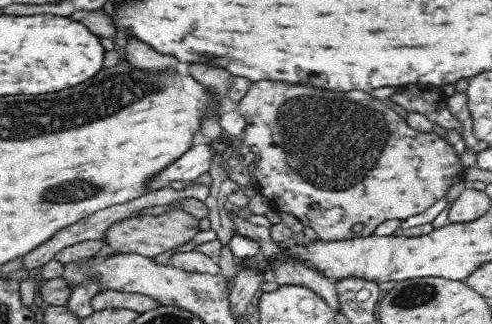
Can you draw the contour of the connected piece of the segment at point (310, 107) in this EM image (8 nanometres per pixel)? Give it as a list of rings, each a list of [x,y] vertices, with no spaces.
[[[259,81],[252,86],[245,97],[238,102],[237,111],[243,115],[246,126],[242,135],[242,140],[238,144],[238,154],[247,150],[253,152],[253,162],[250,171],[253,174],[253,180],[258,184],[257,191],[267,200],[268,206],[274,212],[282,216],[293,215],[300,220],[305,227],[311,229],[319,236],[321,241],[345,241],[345,239],[357,239],[357,237],[367,237],[373,234],[373,230],[389,219],[407,219],[411,215],[423,213],[429,209],[435,201],[447,192],[447,185],[455,183],[461,179],[464,167],[458,158],[455,157],[453,148],[447,141],[441,140],[436,134],[419,133],[411,129],[405,120],[399,118],[399,115],[389,107],[373,99],[370,93],[365,91],[351,91],[349,93],[321,91],[321,89],[311,89],[311,87],[289,87],[287,83],[273,83],[273,81]]]

